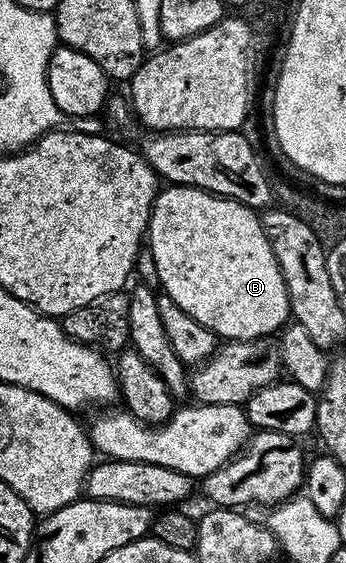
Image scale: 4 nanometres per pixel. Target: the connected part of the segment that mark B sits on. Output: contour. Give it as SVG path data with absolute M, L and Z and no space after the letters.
M183 184L167 186L156 196L155 205L151 207L151 220L147 223L146 239L149 244L151 240L150 263L157 270L162 291L169 298L173 298L173 302L177 302L177 306L181 310L185 310L185 314L189 314L197 322L201 322L201 326L205 326L210 332L215 333L216 337L222 338L224 341L262 340L274 337L288 323L291 316L291 303L289 294L285 290L285 278L281 274L279 263L273 254L273 246L269 246L269 238L265 234L263 221L256 209L246 208L241 202L231 200L228 196L215 196L203 188L187 188Z

